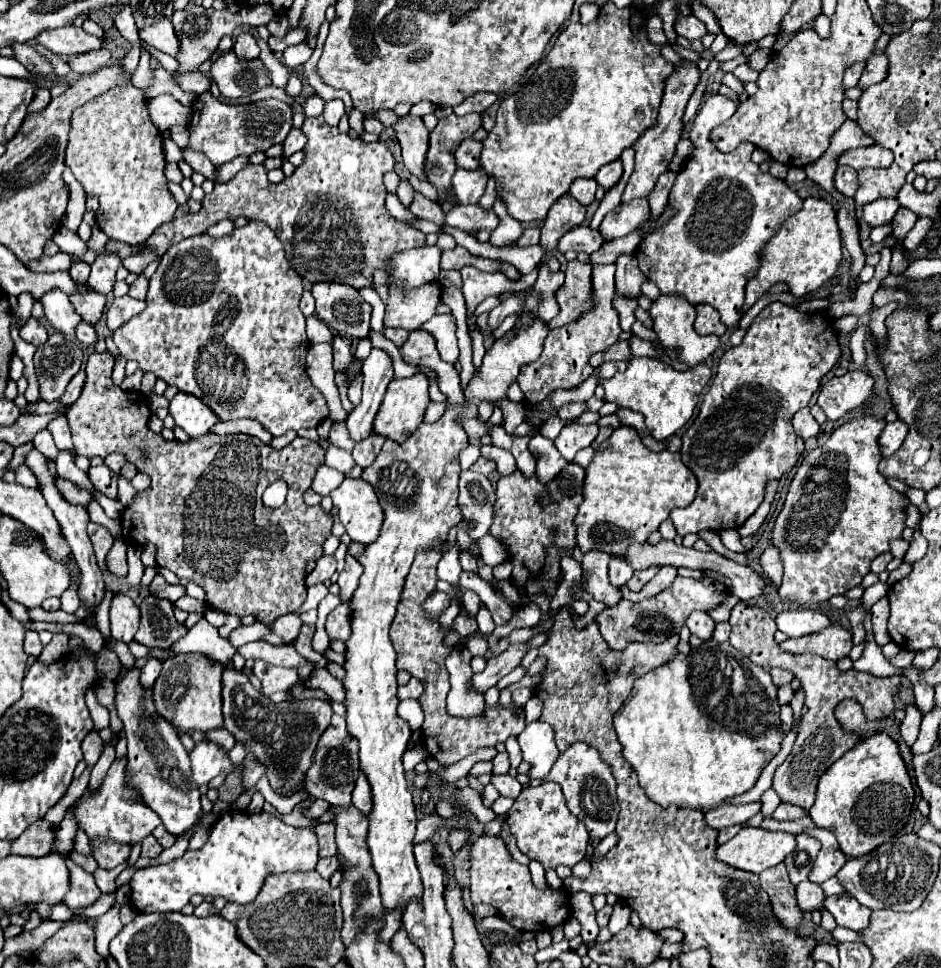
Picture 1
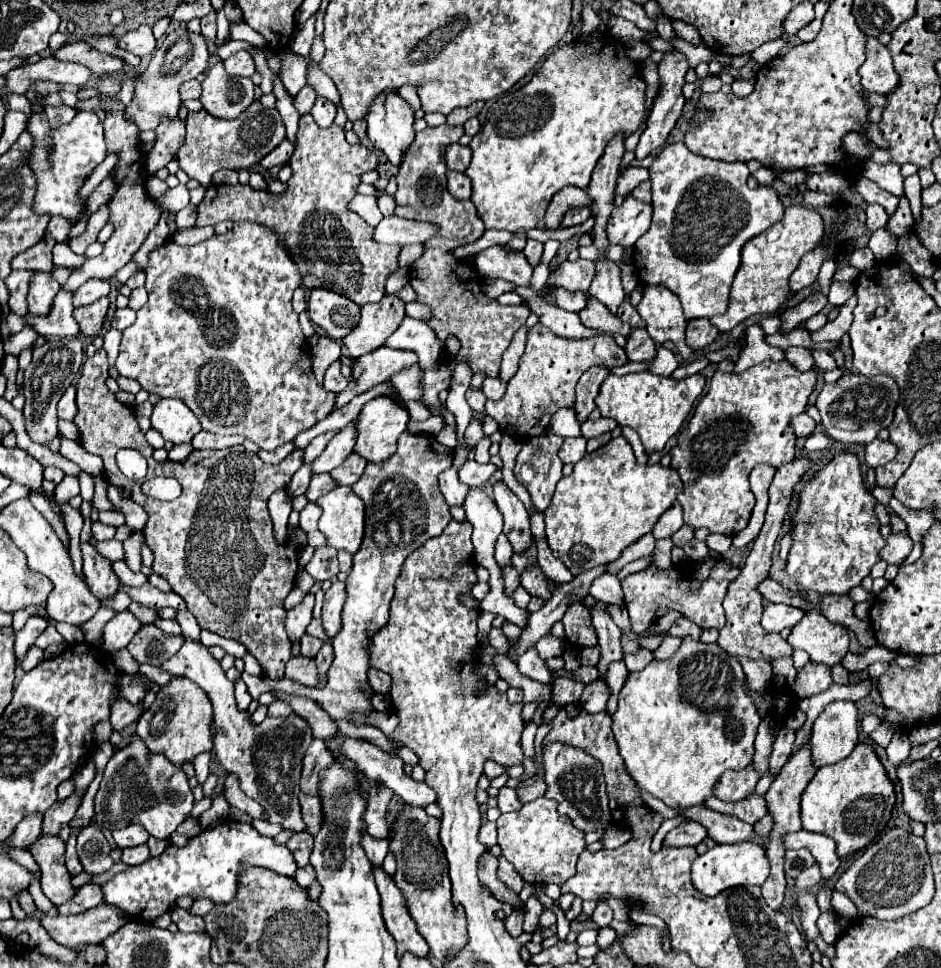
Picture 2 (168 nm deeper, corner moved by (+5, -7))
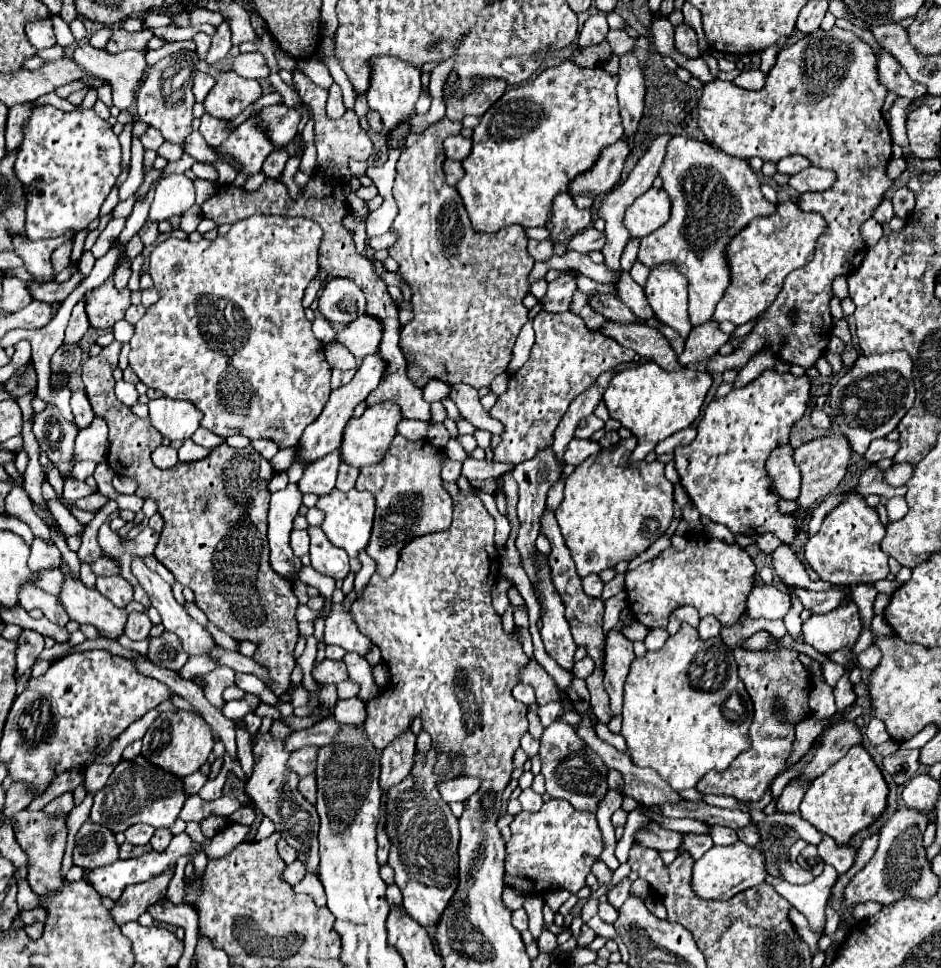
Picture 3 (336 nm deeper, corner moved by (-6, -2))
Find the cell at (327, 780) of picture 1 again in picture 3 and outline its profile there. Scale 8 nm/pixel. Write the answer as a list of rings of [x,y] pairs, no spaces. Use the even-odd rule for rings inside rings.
[[[304,746],[296,750],[290,758],[290,770],[298,772],[300,776],[314,774],[316,772],[316,758],[318,758],[318,746]]]

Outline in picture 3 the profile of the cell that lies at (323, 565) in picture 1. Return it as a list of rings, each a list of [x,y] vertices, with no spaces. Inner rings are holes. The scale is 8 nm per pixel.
[[[310,526],[308,534],[310,534],[310,558],[312,558],[314,570],[318,570],[320,574],[330,576],[334,580],[344,580],[350,570],[346,550],[336,548],[326,538],[322,528]]]

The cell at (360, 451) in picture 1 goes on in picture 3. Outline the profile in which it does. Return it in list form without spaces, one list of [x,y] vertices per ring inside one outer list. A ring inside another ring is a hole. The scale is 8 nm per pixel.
[[[342,464],[340,466],[340,470],[338,470],[338,480],[336,480],[336,488],[338,490],[342,490],[342,492],[348,492],[348,490],[352,490],[354,488],[354,484],[356,484],[356,480],[358,480],[358,474],[360,474],[360,470],[358,468],[354,468],[354,466],[350,466],[350,464]]]

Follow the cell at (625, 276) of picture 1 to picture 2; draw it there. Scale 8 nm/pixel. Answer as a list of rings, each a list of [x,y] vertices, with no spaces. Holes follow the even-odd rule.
[[[615,135],[615,139],[611,139],[611,143],[607,145],[607,151],[603,151],[603,159],[599,159],[599,163],[595,165],[591,183],[587,187],[587,193],[595,201],[591,205],[595,213],[595,227],[593,227],[595,241],[593,243],[599,249],[605,249],[609,245],[605,237],[605,225],[613,211],[613,189],[615,189],[615,181],[619,175],[623,153],[625,153],[625,135]]]

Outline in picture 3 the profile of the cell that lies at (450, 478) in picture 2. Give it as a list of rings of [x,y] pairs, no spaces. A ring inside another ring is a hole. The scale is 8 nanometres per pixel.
[[[446,460],[446,466],[442,466],[442,480],[444,482],[458,482],[462,476],[462,462]]]

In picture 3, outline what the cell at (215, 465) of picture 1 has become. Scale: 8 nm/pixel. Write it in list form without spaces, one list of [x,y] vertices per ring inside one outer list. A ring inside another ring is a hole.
[[[112,342],[98,356],[90,358],[82,366],[82,382],[92,404],[96,416],[104,418],[110,428],[110,452],[108,464],[120,476],[128,476],[138,482],[136,496],[152,498],[158,504],[158,512],[164,518],[164,528],[160,532],[160,540],[156,544],[154,556],[176,576],[182,586],[188,586],[196,594],[196,606],[208,616],[208,620],[238,640],[250,640],[258,646],[254,660],[270,668],[272,690],[276,696],[284,694],[290,686],[290,674],[294,670],[294,646],[298,642],[298,622],[294,618],[298,600],[292,590],[292,582],[270,566],[270,548],[268,548],[268,506],[270,506],[270,490],[268,482],[276,476],[270,460],[262,458],[252,446],[242,450],[230,448],[228,444],[216,446],[206,458],[182,464],[178,462],[170,470],[160,470],[154,466],[150,454],[158,444],[162,444],[162,434],[148,420],[138,418],[132,410],[122,404],[114,394],[114,378],[112,372],[118,364],[122,344]]]

